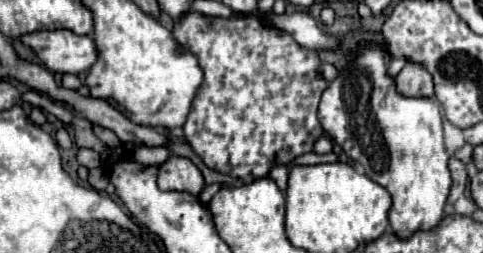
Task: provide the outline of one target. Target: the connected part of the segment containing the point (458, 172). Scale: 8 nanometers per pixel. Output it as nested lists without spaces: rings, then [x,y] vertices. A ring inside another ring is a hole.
[[[451,157],[449,159],[449,171],[451,171],[453,185],[451,185],[447,203],[453,205],[463,195],[463,191],[465,191],[465,185],[467,185],[467,169],[465,169],[465,165],[457,157]]]

